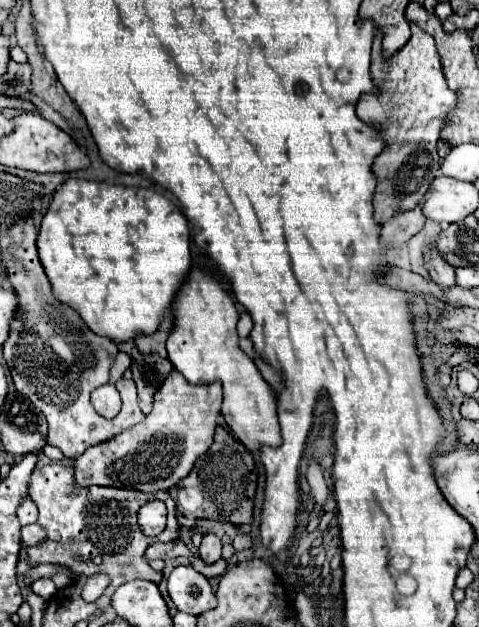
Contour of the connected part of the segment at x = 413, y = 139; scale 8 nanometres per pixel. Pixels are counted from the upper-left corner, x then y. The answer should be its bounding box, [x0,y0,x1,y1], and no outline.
[356,24,456,224]

